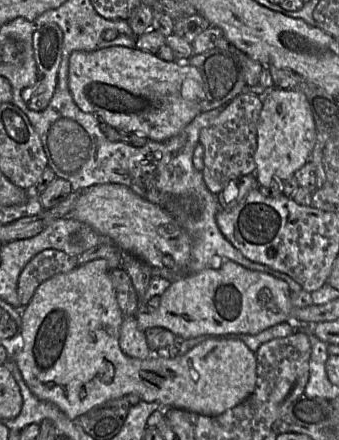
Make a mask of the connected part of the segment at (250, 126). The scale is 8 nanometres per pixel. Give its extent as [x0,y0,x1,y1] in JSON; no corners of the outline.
[199,93,263,195]

